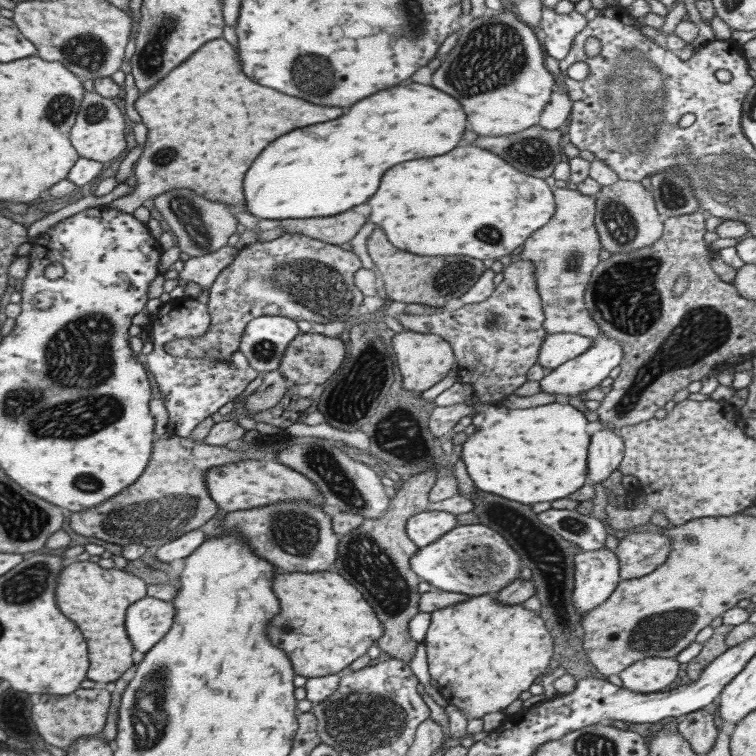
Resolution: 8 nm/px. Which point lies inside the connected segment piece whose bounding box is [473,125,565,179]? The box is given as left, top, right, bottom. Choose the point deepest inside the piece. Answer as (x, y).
(535, 151)

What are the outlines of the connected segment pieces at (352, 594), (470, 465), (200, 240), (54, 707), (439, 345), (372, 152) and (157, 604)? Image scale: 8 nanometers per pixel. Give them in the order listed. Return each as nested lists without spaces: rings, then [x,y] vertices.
[[[313,572],[313,574],[277,574],[273,578],[273,594],[279,600],[279,614],[269,624],[269,638],[275,646],[279,646],[291,666],[293,672],[305,678],[338,674],[353,660],[363,656],[366,650],[381,638],[383,627],[371,606],[357,594],[355,586],[343,580],[339,574],[333,572]]]
[[[457,381],[438,394],[433,403],[437,407],[461,403],[472,406],[474,415],[471,416],[471,426],[474,426],[475,431],[462,444],[460,459],[463,460],[469,478],[479,490],[497,494],[513,502],[535,504],[535,502],[551,502],[557,498],[565,498],[567,494],[575,492],[577,488],[585,484],[585,472],[587,472],[587,464],[585,464],[587,450],[585,448],[590,441],[590,436],[585,430],[587,420],[583,417],[583,413],[571,407],[566,401],[510,409],[502,404],[479,402],[474,398],[470,384]]]
[[[172,188],[165,190],[153,198],[153,206],[162,220],[169,226],[169,232],[177,238],[181,253],[190,258],[201,257],[223,248],[231,234],[237,230],[237,221],[229,212],[229,205],[224,202],[205,200],[188,188]]]
[[[82,689],[55,696],[41,694],[37,703],[32,704],[30,717],[39,736],[49,746],[65,749],[81,737],[95,737],[102,732],[110,705],[110,693],[106,689]]]
[[[402,330],[393,335],[391,350],[395,354],[397,371],[400,374],[400,386],[405,390],[423,392],[439,382],[455,364],[455,357],[451,346],[436,334],[421,334],[409,330]]]
[[[405,84],[379,90],[355,102],[349,112],[337,120],[291,130],[265,146],[243,178],[245,210],[267,220],[335,216],[357,204],[363,204],[377,190],[379,180],[387,168],[405,160],[439,156],[453,150],[461,140],[463,130],[465,114],[459,102],[441,90],[423,84]]]
[[[147,596],[131,603],[124,616],[124,627],[133,650],[146,653],[169,630],[174,610],[171,602]]]

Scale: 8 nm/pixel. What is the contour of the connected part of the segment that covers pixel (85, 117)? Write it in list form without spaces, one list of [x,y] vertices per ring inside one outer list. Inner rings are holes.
[[[84,91],[74,124],[69,130],[68,139],[71,140],[72,147],[79,157],[103,163],[113,160],[125,150],[127,144],[123,139],[125,138],[124,130],[125,117],[111,98],[99,96],[95,91],[91,93]]]

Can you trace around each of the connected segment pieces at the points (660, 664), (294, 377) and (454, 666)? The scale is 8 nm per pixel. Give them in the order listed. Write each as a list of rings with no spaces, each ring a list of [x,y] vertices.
[[[645,657],[627,668],[619,674],[622,687],[633,692],[654,693],[665,690],[675,677],[679,663],[674,657]]]
[[[300,332],[287,345],[277,369],[283,378],[291,380],[294,384],[307,384],[307,382],[323,384],[343,362],[345,350],[342,340],[340,336],[331,338],[318,333]]]
[[[494,594],[476,595],[475,597],[463,600],[461,603],[431,612],[430,621],[421,643],[424,644],[426,648],[428,673],[430,678],[437,682],[437,690],[441,693],[441,696],[446,699],[449,705],[458,708],[467,719],[481,718],[483,714],[497,712],[507,705],[510,705],[513,701],[517,701],[517,696],[519,696],[521,692],[525,692],[525,690],[533,684],[533,680],[535,680],[537,676],[547,671],[549,660],[552,659],[552,638],[545,628],[543,619],[538,614],[525,610],[522,604],[503,605],[503,603],[497,603]]]

